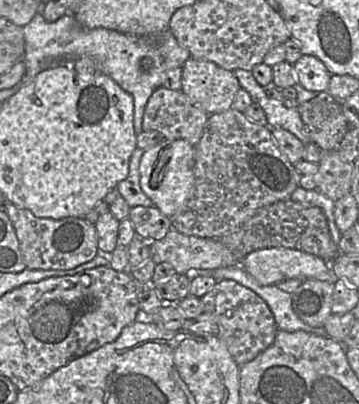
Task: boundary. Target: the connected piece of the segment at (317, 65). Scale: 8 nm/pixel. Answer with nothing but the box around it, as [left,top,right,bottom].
[293,55,332,92]

